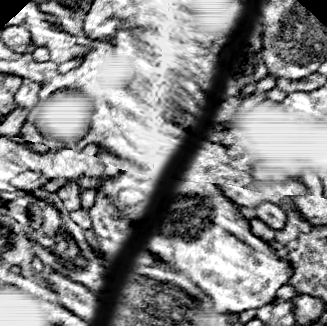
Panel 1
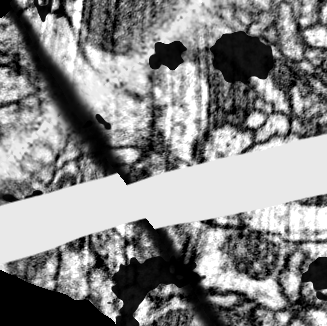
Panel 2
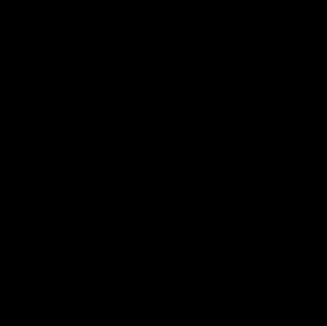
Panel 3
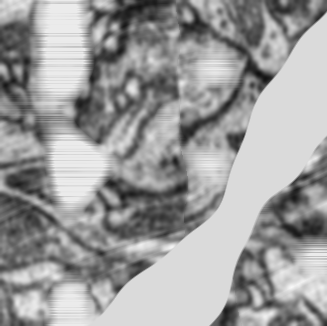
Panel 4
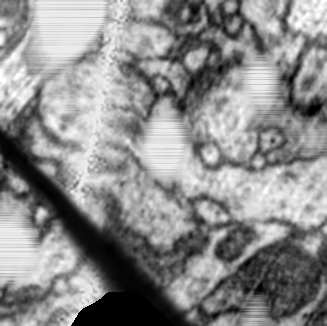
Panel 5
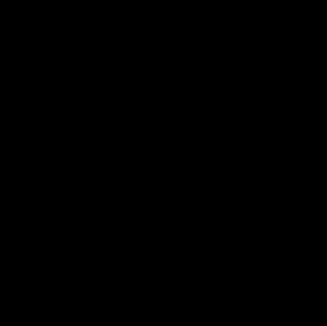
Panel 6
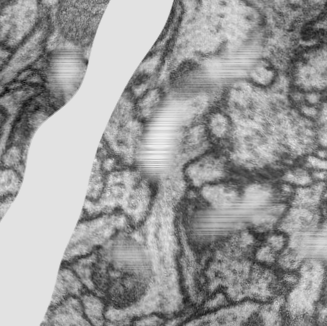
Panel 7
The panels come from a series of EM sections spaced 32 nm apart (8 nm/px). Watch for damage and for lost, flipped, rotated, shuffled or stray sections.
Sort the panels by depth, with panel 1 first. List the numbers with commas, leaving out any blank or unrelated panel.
1, 7, 2, 5, 4

